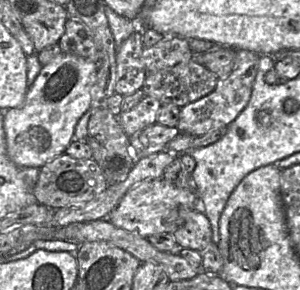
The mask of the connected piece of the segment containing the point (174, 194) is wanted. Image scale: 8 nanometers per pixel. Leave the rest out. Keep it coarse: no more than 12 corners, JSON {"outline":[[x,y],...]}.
{"outline":[[164,178],[133,185],[104,220],[143,238],[173,233],[194,192]]}

